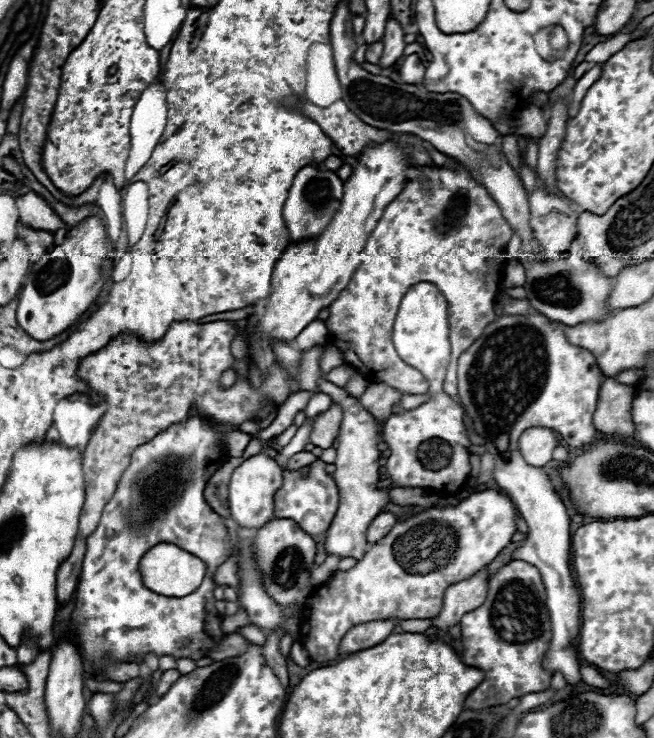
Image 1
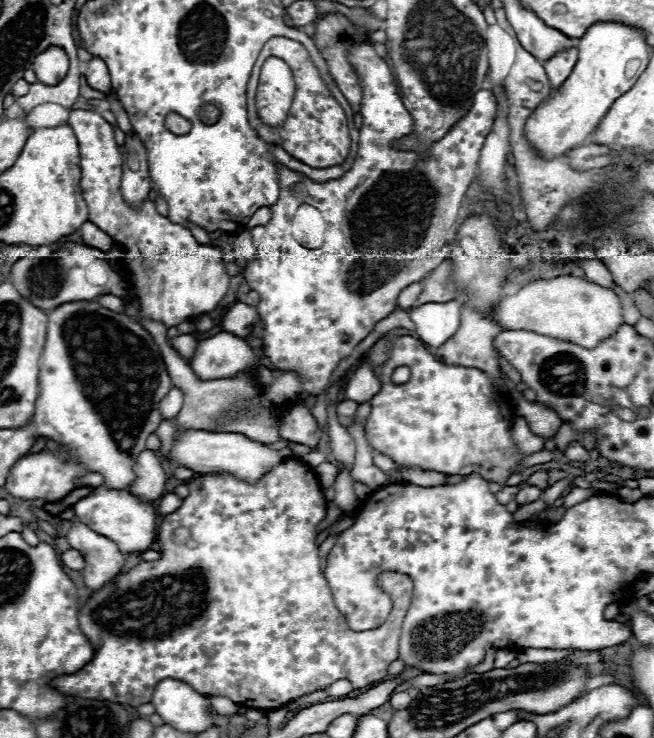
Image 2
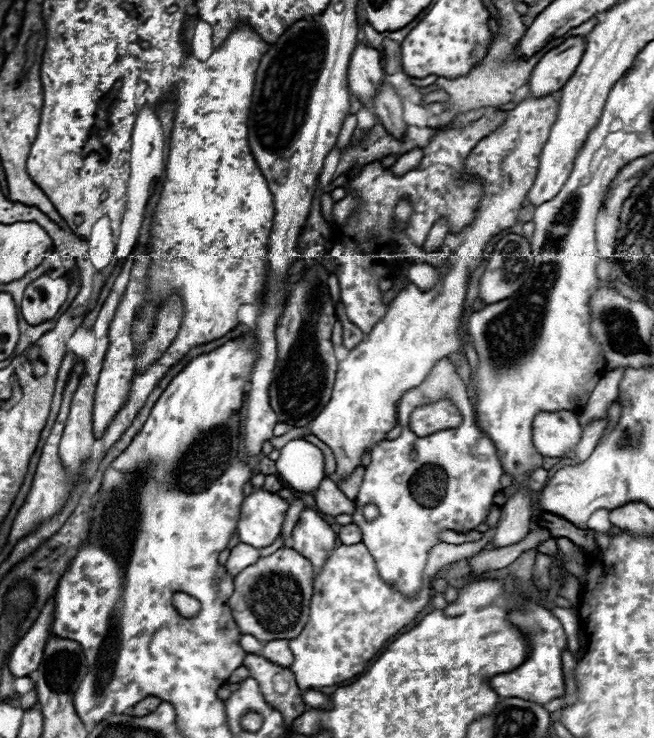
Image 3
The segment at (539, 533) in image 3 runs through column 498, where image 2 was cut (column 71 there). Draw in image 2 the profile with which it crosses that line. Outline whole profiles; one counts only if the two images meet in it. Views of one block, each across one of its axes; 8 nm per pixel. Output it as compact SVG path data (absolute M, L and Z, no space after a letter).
M72 548L62 552L62 562L72 570L82 570L84 568L84 558L80 556L78 550L72 550Z

